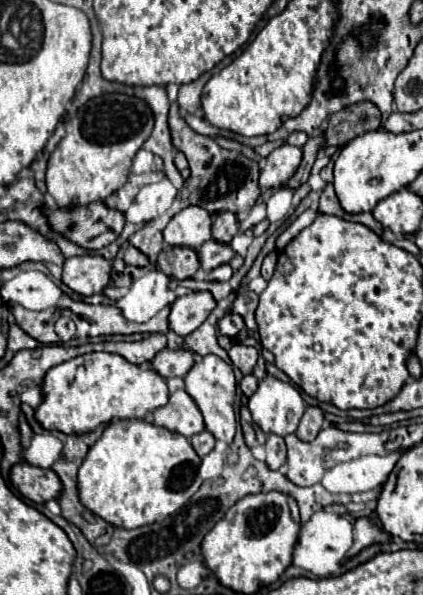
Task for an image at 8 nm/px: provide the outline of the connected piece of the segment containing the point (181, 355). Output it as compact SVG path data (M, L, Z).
M165 348L165 350L161 350L155 358L153 358L153 370L159 374L159 376L163 376L165 380L169 380L169 378L175 378L175 376L185 376L189 370L191 370L191 366L193 366L193 352L189 352L189 350L169 350L169 348Z

